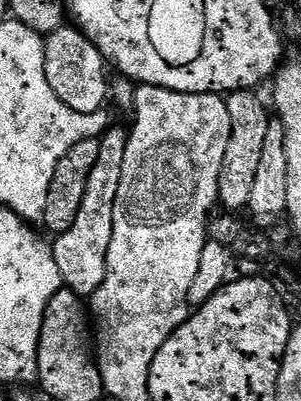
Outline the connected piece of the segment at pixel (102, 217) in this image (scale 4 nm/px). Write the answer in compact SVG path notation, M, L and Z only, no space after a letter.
M108 127L99 140L99 153L97 154L97 166L93 166L89 174L89 182L85 186L85 198L81 198L81 210L77 210L77 219L69 230L58 233L53 240L53 251L57 270L63 279L63 287L75 292L78 296L91 298L101 286L101 282L107 273L107 255L109 254L109 242L113 242L113 202L117 198L117 186L121 186L121 162L125 162L125 146L127 145L128 129Z

